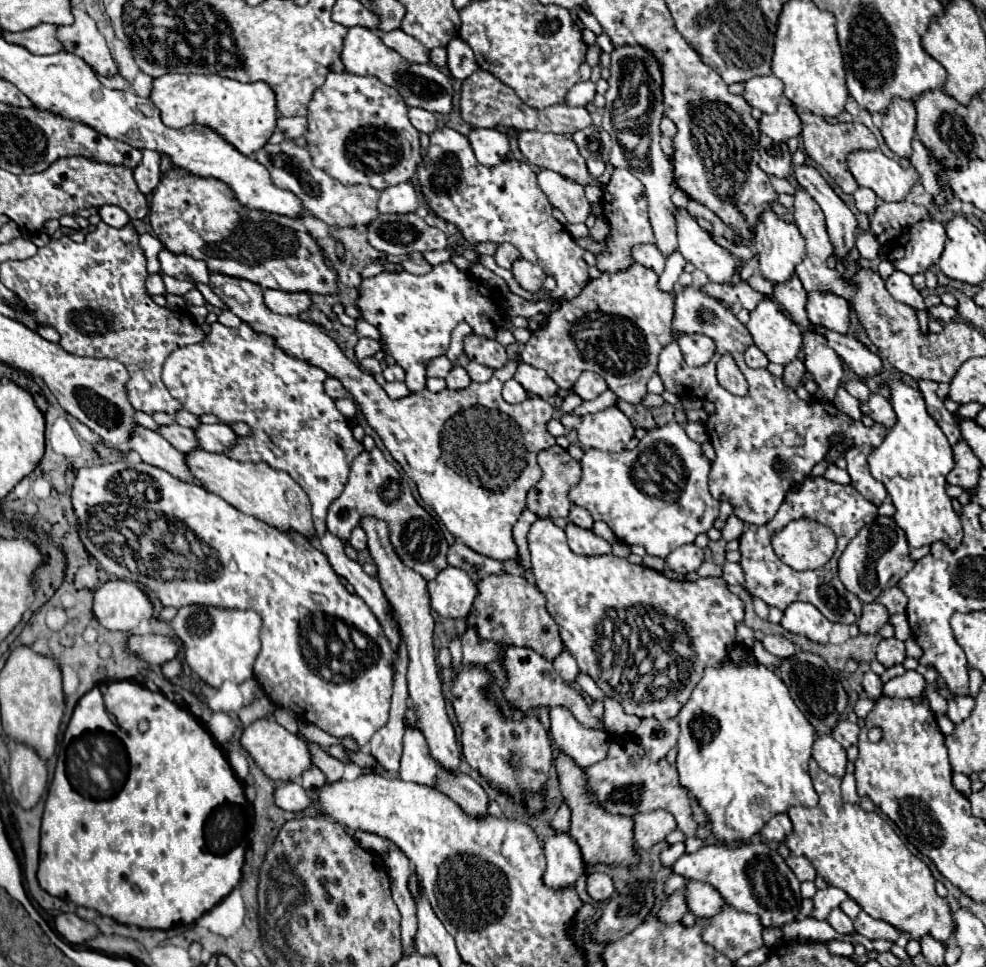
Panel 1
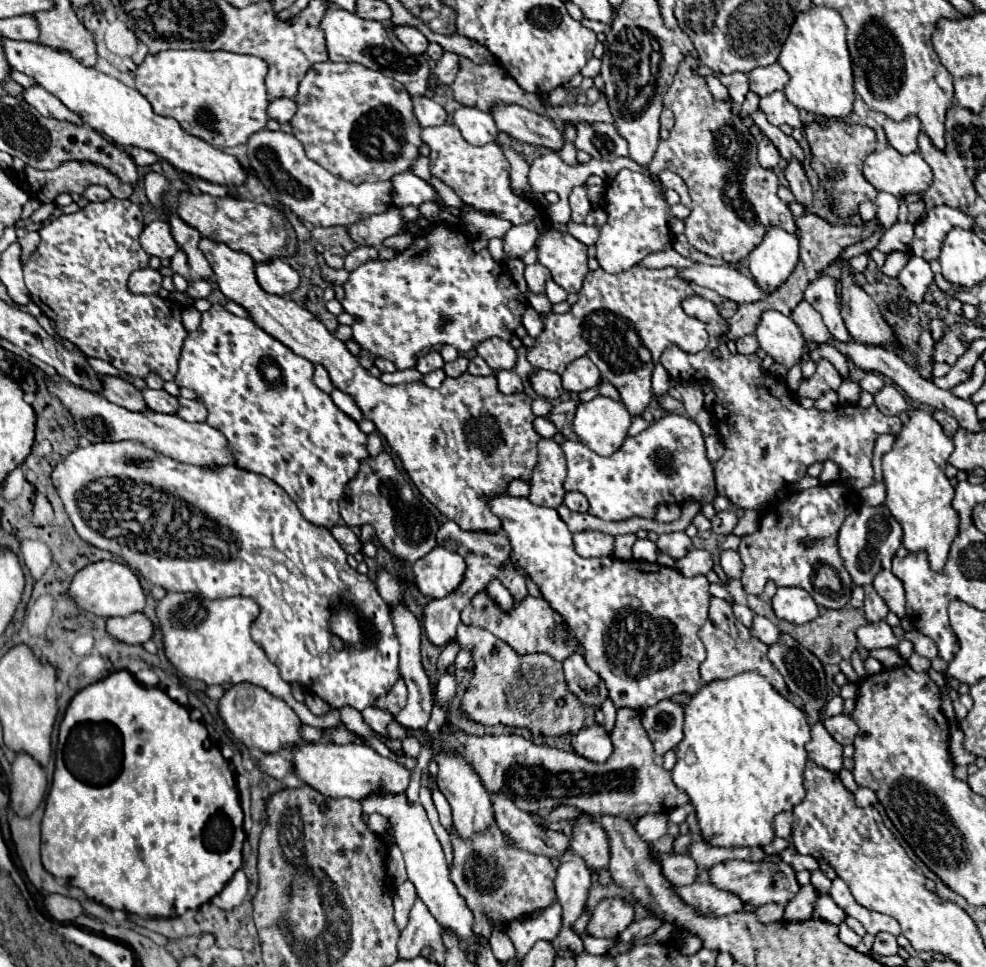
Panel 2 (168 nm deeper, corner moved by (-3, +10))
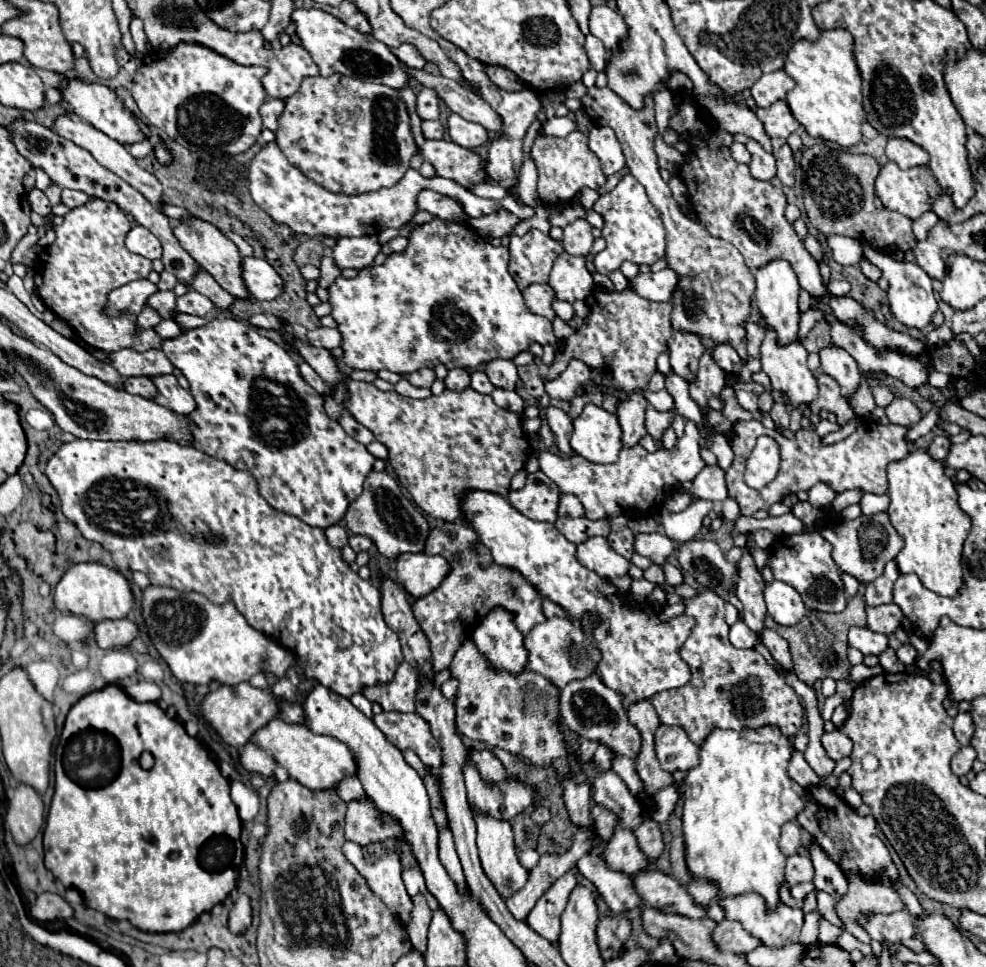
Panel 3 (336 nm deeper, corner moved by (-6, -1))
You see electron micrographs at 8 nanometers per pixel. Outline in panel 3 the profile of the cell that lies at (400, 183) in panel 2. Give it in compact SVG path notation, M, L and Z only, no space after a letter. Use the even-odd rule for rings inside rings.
M420 191L418 195L418 209L428 211L444 221L456 221L462 223L468 219L468 215L464 215L464 207L460 207L460 203L456 203L456 199L448 197L448 195L440 195L434 191Z

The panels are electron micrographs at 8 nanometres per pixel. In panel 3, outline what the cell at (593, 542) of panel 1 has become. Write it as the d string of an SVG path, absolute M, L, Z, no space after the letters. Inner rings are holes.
M590 537L584 543L578 545L578 553L576 559L588 567L590 571L594 571L596 575L604 577L604 579L616 579L616 577L624 577L630 569L630 561L624 559L622 555L618 555L606 537Z

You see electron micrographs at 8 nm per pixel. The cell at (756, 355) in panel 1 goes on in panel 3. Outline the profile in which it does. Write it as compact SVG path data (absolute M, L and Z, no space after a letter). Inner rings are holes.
M716 345L710 349L712 351L712 359L718 363L720 369L724 369L726 373L730 373L734 369L734 365L740 361L738 353L730 347L730 345Z

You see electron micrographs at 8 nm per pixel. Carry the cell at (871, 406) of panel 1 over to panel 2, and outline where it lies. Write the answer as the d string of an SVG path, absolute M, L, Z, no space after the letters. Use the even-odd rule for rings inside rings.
M883 386L875 394L875 406L887 416L899 416L907 410L907 400L895 386Z

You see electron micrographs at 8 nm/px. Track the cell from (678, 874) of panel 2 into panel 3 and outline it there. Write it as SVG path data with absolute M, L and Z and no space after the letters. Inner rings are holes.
M616 827L616 835L612 835L612 839L608 839L604 845L602 859L612 871L622 871L628 875L652 867L646 855L640 851L634 833L624 827Z

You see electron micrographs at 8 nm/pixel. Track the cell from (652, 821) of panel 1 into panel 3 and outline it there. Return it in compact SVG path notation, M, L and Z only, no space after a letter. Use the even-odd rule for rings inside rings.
M648 819L634 831L634 835L636 835L638 847L642 849L642 853L648 857L650 863L654 863L658 859L658 855L662 853L662 849L664 849L660 825L654 819Z

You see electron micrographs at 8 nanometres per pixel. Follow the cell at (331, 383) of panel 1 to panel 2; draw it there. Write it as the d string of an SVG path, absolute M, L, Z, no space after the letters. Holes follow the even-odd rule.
M315 366L315 376L313 376L313 380L315 380L315 384L323 390L323 392L327 392L327 394L331 394L335 388L333 388L333 382L329 380L329 374L327 374L327 370L323 368L323 366Z

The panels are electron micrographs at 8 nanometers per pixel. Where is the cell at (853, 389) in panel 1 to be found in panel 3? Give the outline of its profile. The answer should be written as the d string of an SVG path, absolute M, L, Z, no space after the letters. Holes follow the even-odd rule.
M886 385L872 387L872 393L874 393L874 399L876 399L878 407L888 407L888 403L892 403L892 399L894 399L894 393Z

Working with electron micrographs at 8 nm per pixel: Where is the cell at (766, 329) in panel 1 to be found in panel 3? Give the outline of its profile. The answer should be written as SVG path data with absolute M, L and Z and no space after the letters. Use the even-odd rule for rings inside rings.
M766 331L766 337L762 341L760 347L760 361L762 361L762 371L770 377L772 389L784 393L788 399L786 403L790 405L790 409L796 409L798 405L810 405L816 395L818 395L818 385L816 385L816 377L814 373L808 369L806 365L806 349L802 347L800 341L792 343L792 345L778 345L776 341L776 333L774 331Z

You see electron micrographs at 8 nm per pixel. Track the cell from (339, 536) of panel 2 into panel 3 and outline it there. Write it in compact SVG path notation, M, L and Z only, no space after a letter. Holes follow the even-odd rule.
M340 525L326 527L324 533L326 533L326 539L328 539L328 543L330 543L332 547L338 547L338 549L340 549L340 547L344 547L344 545L348 543L348 533L346 533L346 529L340 527Z

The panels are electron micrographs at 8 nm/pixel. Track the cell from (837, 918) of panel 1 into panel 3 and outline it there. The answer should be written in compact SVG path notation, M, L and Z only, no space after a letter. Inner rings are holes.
M756 893L720 899L720 905L722 905L726 917L740 921L740 923L744 925L744 929L760 941L760 945L780 949L780 947L784 947L786 944L799 942L799 935L804 924L805 915L801 908L786 907L784 903L780 903L774 913L766 913L766 909L764 909L764 899L762 899L760 895L756 895Z

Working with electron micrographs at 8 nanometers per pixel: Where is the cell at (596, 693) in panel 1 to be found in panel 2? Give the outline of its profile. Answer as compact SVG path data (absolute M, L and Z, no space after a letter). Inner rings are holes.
M605 700L605 704L601 704L601 710L605 714L605 728L607 728L607 732L611 732L613 724L615 724L615 718L617 718L617 708L611 700Z

